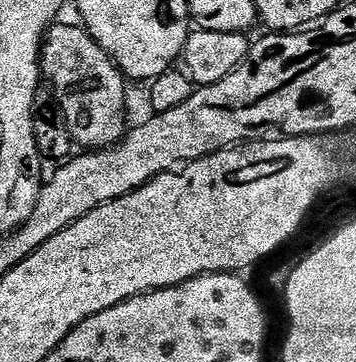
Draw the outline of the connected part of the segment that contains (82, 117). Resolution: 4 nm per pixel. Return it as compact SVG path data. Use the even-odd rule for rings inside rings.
M58 22L46 33L42 42L42 74L48 81L54 93L64 118L68 122L70 139L79 149L93 150L107 148L110 144L117 144L128 131L126 124L126 84L127 77L122 75L113 58L94 41L85 27Z

